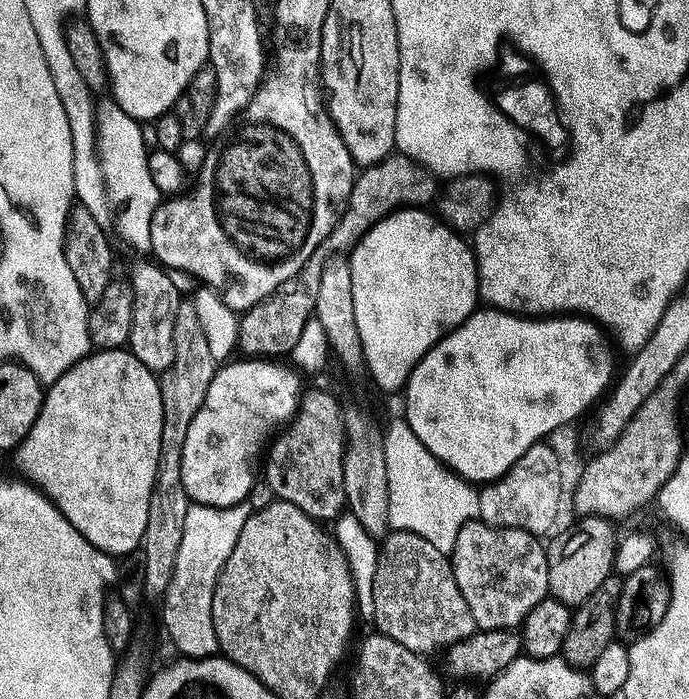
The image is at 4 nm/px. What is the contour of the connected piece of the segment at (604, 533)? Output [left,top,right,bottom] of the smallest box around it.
[547,516,618,610]

